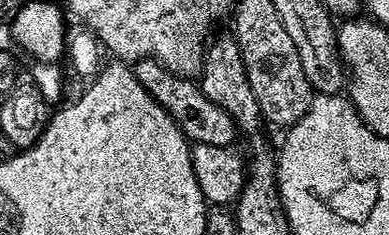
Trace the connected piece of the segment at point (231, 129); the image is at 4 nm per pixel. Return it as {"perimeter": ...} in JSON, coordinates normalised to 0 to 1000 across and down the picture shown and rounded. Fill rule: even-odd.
{"perimeter":[[[362,251],[339,272],[337,298],[357,362],[368,362],[383,409],[445,502],[450,532],[476,570],[488,613],[602,621],[599,587],[612,587],[614,574],[604,515],[576,464],[553,447],[553,430],[532,417],[494,332],[440,311],[404,251]]]}

